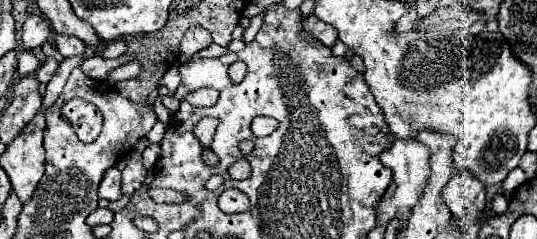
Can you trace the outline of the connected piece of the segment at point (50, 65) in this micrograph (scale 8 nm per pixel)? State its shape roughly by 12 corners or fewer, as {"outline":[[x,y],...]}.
{"outline":[[45,58],[35,78],[47,84],[57,74],[59,62]]}

